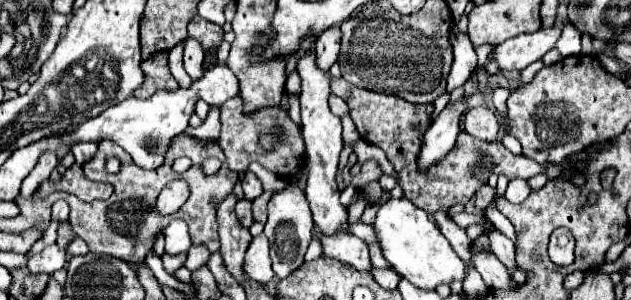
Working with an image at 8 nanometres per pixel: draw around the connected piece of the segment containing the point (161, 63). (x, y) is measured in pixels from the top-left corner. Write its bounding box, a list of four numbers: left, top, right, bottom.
[133,53,177,97]

